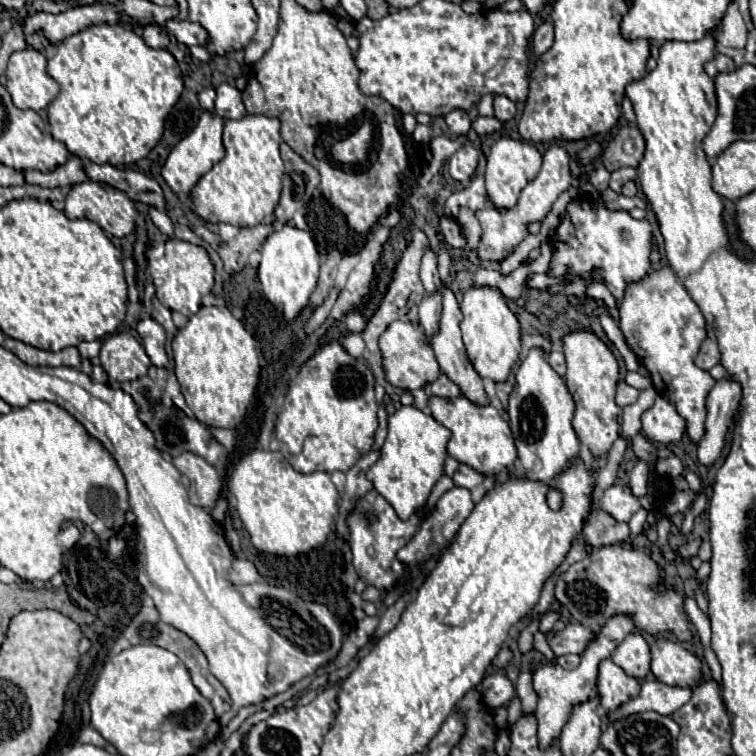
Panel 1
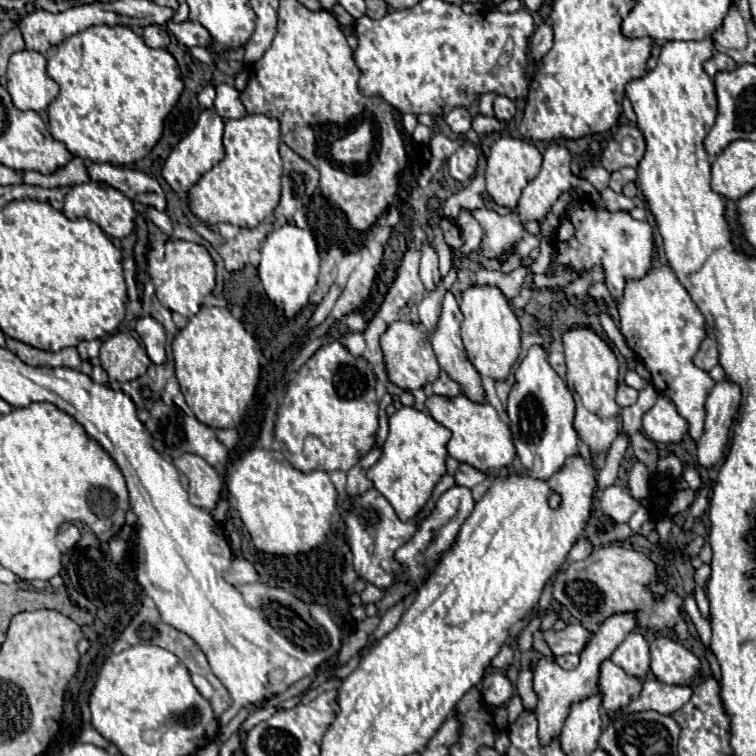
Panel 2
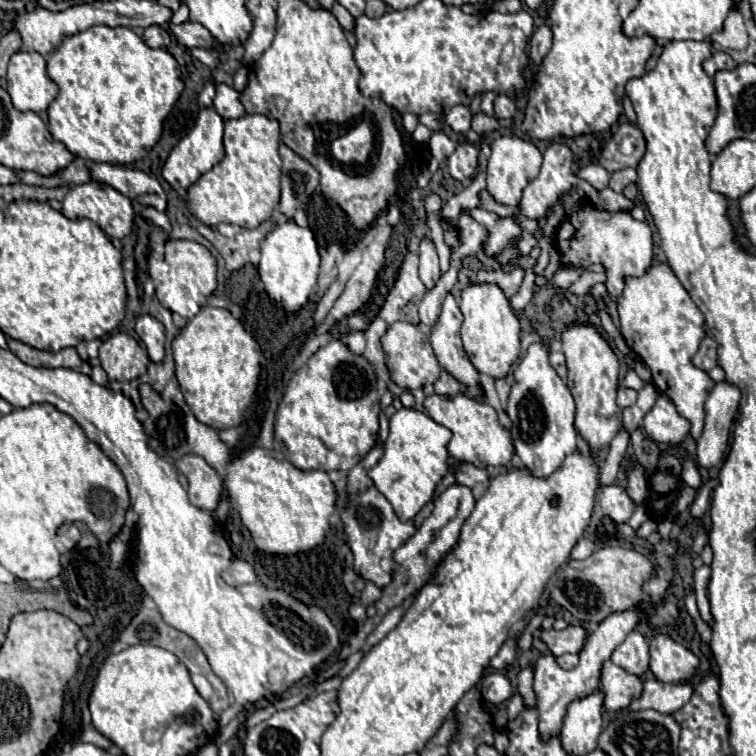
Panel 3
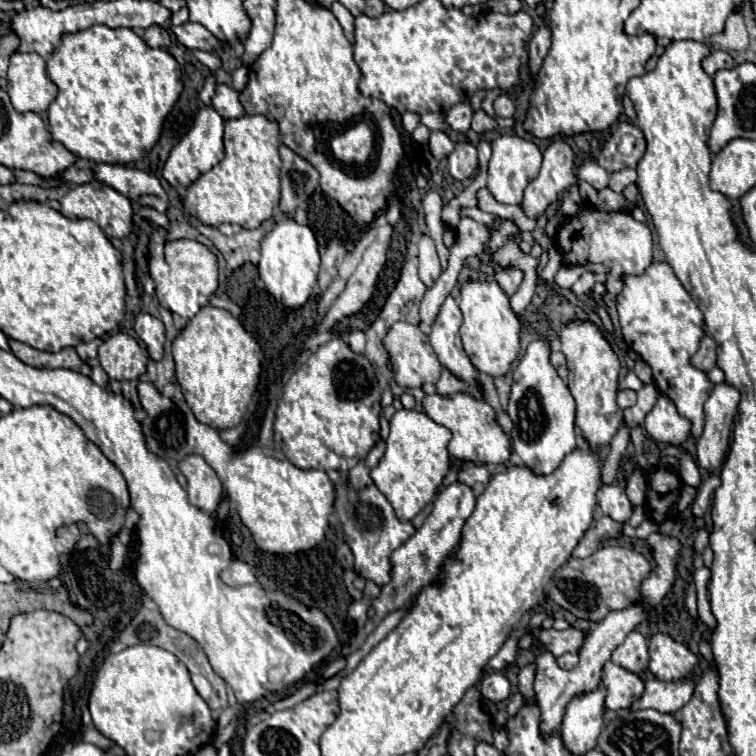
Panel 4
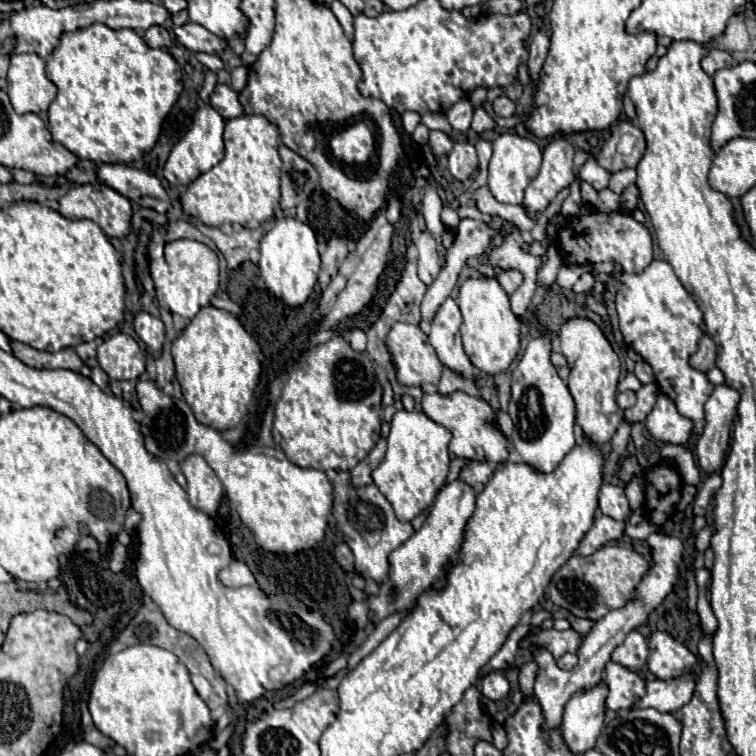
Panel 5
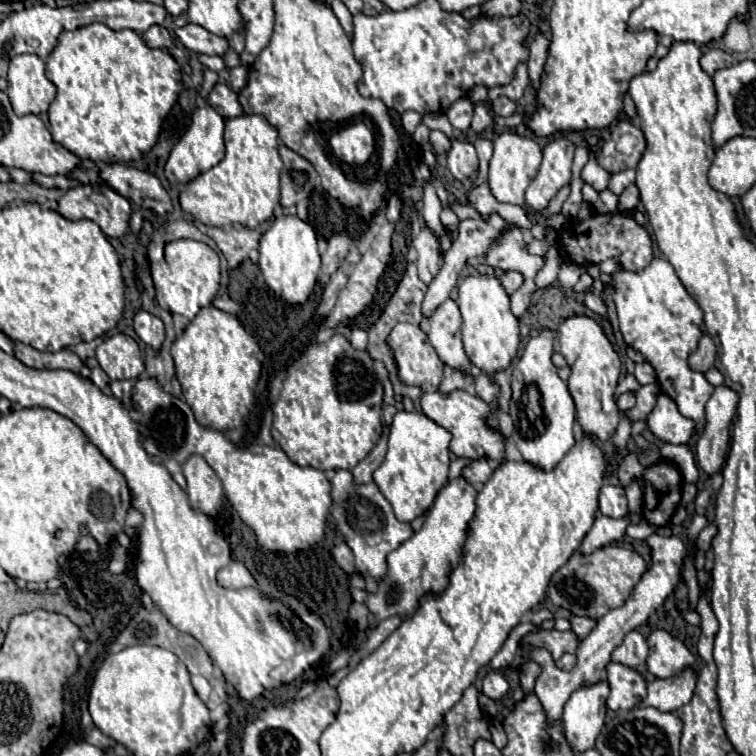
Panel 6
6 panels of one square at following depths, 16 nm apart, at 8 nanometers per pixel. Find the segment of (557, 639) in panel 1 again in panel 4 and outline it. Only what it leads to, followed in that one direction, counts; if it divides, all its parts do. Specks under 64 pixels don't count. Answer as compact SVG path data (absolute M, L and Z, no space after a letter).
M566 628L562 632L558 630L542 630L540 634L540 642L546 644L546 648L551 650L551 653L558 658L566 652L570 654L576 654L580 648L582 648L582 642L586 638L586 632L582 632L580 628Z

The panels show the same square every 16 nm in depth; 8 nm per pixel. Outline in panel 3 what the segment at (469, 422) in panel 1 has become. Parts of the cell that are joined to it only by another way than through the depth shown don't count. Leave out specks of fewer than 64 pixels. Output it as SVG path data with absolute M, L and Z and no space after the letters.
M466 394L460 396L428 396L424 402L428 414L442 426L452 432L452 440L448 442L448 454L460 462L470 462L478 468L498 468L508 466L514 456L512 436L506 426L498 420L496 410L486 402L476 402Z

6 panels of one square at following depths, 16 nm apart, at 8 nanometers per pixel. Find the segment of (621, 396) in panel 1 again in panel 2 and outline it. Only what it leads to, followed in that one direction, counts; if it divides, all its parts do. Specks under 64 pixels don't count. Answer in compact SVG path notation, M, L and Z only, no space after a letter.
M618 384L616 404L618 404L620 408L624 408L624 406L630 406L630 404L634 404L634 402L636 402L636 398L638 398L638 390L634 390L634 388L626 386L626 384Z

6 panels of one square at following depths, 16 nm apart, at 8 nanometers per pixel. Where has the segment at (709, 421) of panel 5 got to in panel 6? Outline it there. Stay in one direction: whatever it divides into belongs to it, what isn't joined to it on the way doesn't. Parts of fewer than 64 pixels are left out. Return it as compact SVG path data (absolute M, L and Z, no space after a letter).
M716 386L706 404L706 426L696 444L698 466L706 474L716 474L724 460L730 440L730 424L738 406L738 392L728 386Z

